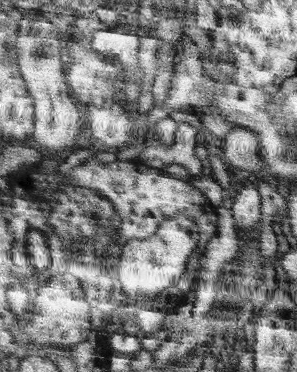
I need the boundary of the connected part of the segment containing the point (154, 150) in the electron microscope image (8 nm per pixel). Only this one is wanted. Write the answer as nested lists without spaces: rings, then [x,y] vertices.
[[[187,123],[179,124],[177,141],[173,145],[150,141],[143,146],[139,159],[151,168],[160,169],[179,164],[187,167],[193,178],[203,176],[208,170],[197,157],[197,137],[197,127]]]

